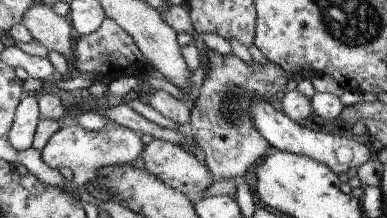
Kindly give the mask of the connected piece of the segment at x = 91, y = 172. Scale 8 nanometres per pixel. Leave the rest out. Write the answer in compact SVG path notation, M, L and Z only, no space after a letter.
M79 125L62 126L51 136L45 148L42 148L39 152L39 155L43 162L52 169L70 168L73 171L73 176L75 176L72 182L77 184L77 188L81 188L83 184L92 183L103 167L134 163L138 156L141 157L145 148L145 145L140 140L141 135L123 125L113 126L113 128L109 128L109 132L105 128L93 132Z

